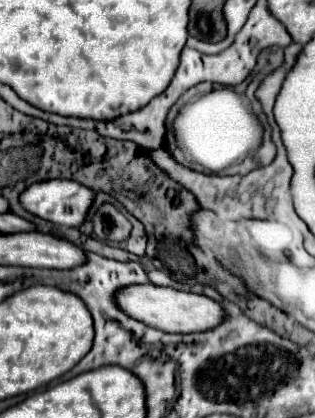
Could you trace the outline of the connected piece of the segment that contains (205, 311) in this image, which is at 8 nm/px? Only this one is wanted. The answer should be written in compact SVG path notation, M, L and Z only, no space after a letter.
M152 283L134 285L124 291L118 291L116 299L122 311L126 311L130 317L166 333L202 333L202 331L210 331L218 327L226 319L226 311L222 309L222 305L212 301L206 295L176 291L176 289L158 287Z

